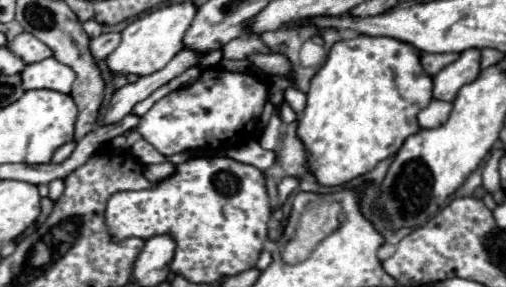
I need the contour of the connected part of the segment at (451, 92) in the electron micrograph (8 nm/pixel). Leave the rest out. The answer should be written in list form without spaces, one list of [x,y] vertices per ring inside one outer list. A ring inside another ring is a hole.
[[[465,50],[453,64],[443,68],[433,80],[433,98],[453,102],[453,96],[457,96],[459,88],[473,82],[479,76],[481,70],[481,52],[479,50]]]

